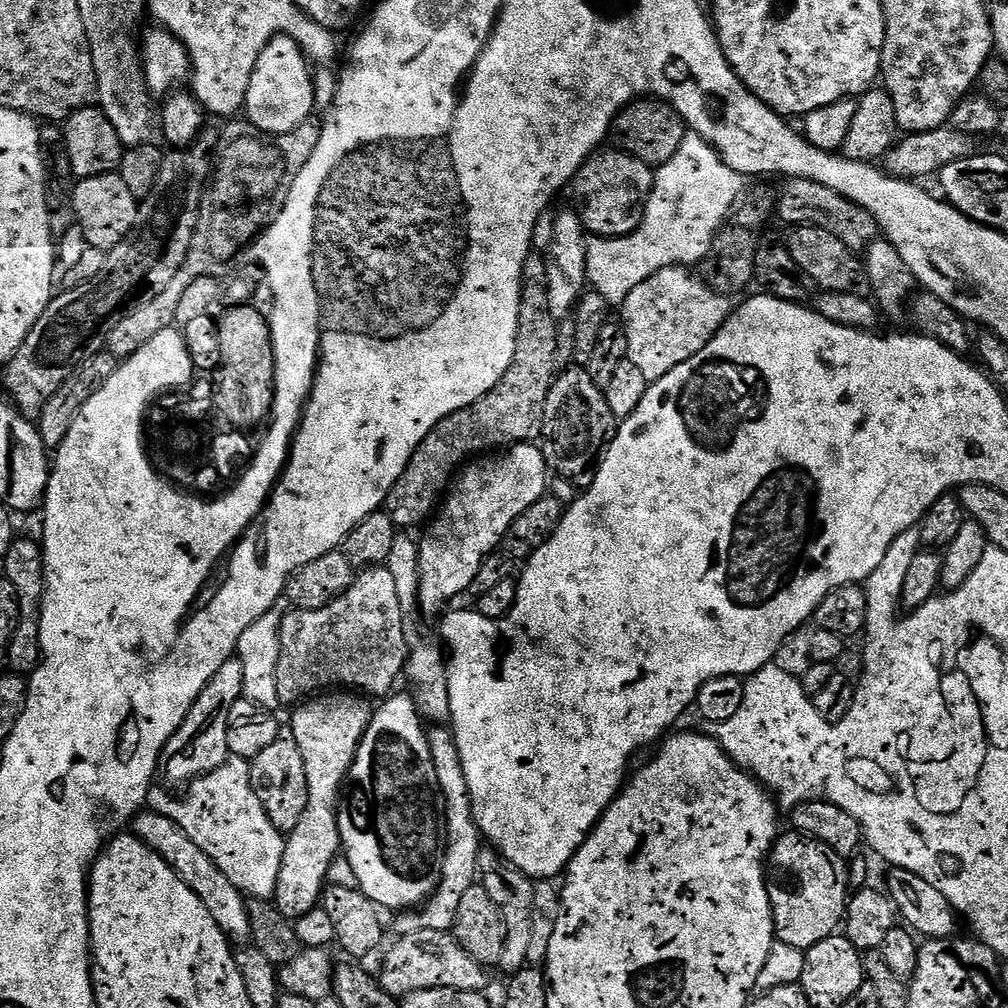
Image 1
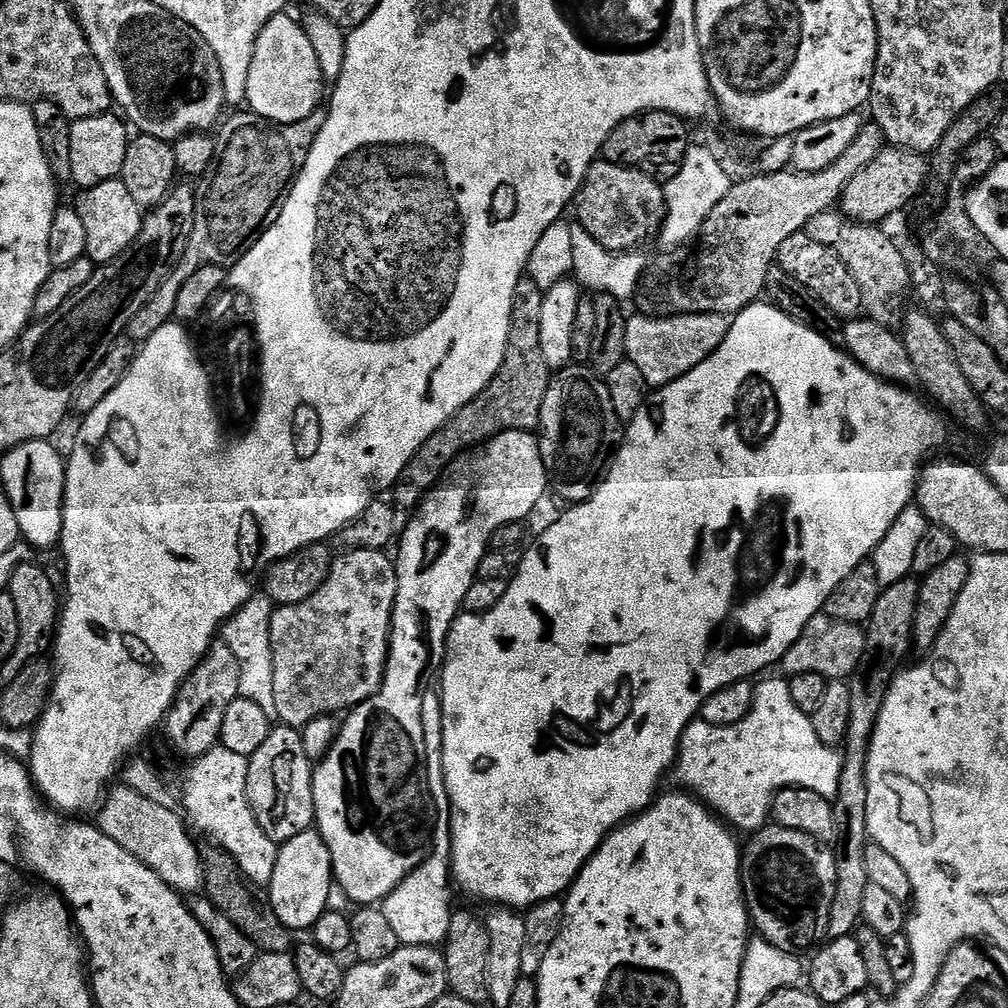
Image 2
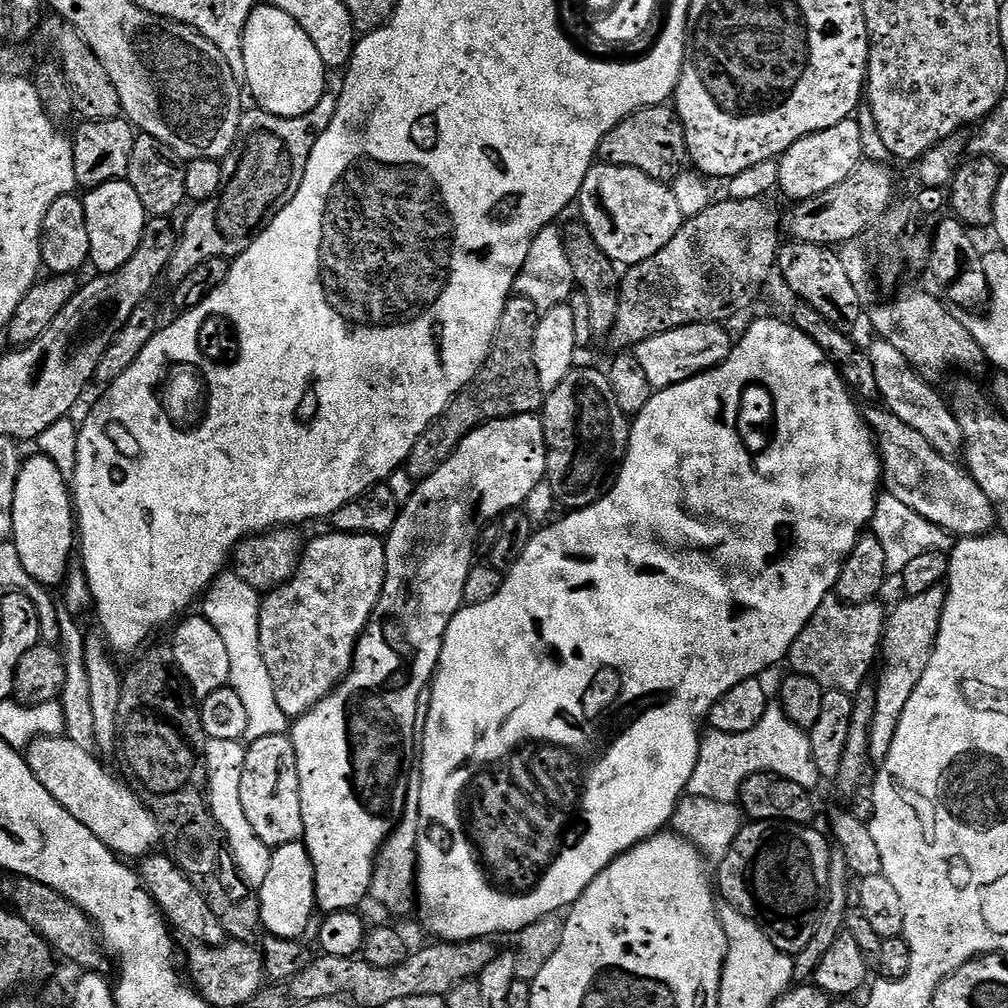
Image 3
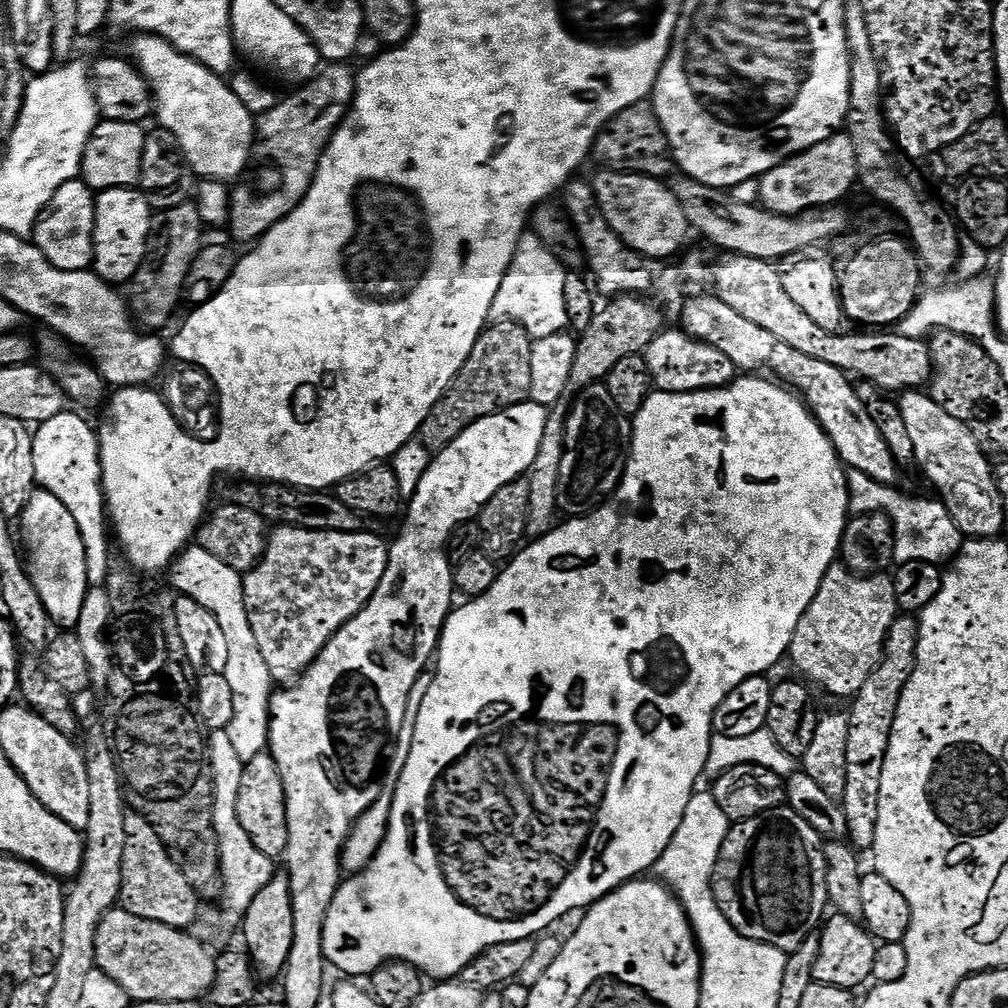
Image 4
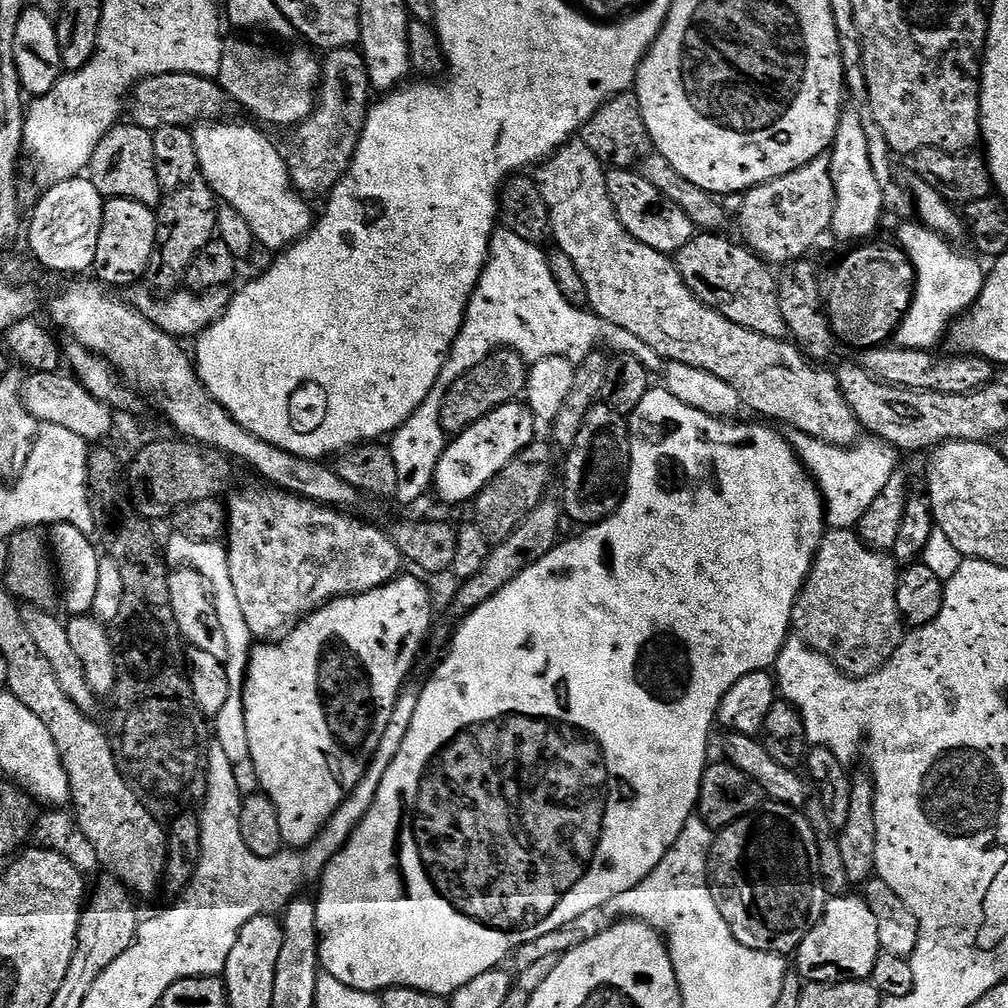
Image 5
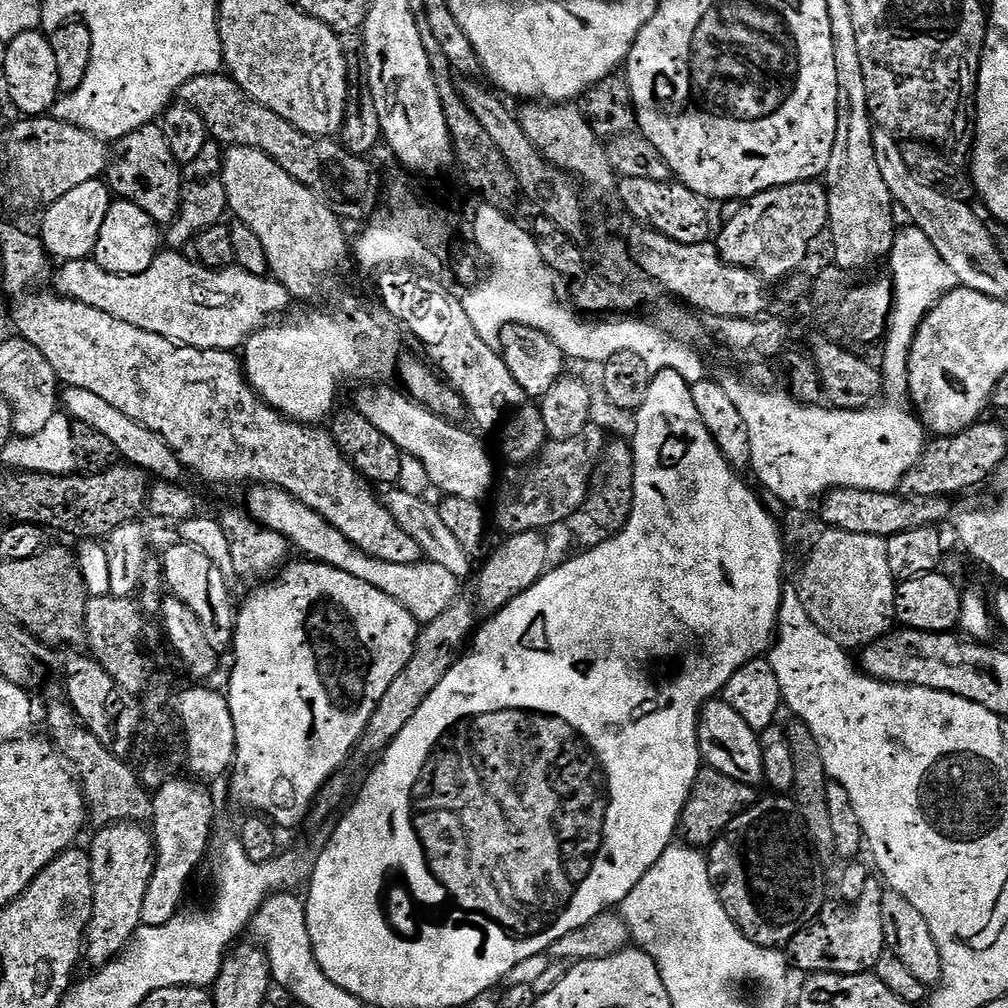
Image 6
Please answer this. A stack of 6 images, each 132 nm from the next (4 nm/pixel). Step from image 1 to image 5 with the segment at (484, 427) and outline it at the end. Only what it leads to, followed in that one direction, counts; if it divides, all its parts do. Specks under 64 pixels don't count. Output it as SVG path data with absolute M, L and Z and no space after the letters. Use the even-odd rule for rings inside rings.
M497 348L491 352L481 364L474 366L474 370L470 370L448 387L440 411L444 433L455 438L496 408L519 401L528 387L529 367L529 361L523 360L512 348Z

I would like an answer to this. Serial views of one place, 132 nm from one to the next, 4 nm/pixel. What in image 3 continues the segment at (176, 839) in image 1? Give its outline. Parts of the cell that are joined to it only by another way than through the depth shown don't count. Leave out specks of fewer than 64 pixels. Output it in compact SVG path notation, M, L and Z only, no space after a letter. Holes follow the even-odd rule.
M42 737L28 745L26 759L34 778L117 857L147 857L153 851L151 848L161 843L160 823L127 783L116 781L82 745L68 739Z

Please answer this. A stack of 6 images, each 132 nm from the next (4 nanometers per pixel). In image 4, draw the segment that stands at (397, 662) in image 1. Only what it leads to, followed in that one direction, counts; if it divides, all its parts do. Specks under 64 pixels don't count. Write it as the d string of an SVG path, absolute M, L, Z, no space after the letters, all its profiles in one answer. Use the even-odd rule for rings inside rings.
M281 524L273 527L268 534L268 544L264 548L264 557L255 564L249 572L243 573L244 577L244 597L246 598L246 614L250 618L250 630L254 630L254 639L258 642L258 650L262 650L262 658L266 661L266 666L270 666L270 674L273 681L280 686L288 686L300 679L313 662L322 654L326 642L334 638L334 634L350 618L354 618L366 606L366 602L378 590L382 582L382 574L386 574L388 565L389 545L384 544L383 535L375 532L323 532L322 530L302 530L294 526Z

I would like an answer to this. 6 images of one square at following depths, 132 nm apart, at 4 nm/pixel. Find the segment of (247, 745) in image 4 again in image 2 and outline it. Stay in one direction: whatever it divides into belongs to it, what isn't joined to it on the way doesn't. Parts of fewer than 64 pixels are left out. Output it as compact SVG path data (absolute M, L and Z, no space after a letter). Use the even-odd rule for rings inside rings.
M253 594L249 596L246 603L241 604L235 612L229 615L222 629L222 638L226 642L226 646L230 646L234 658L238 658L239 699L255 702L262 710L266 710L266 714L270 718L275 717L276 714L274 710L274 654L270 646L270 622L273 611L274 605L270 597L263 594Z

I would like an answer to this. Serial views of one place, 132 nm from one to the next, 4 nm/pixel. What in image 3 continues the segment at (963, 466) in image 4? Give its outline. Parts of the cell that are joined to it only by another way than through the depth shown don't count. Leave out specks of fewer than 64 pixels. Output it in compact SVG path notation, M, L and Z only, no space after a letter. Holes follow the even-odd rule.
M879 338L873 341L872 348L867 349L867 354L870 362L874 362L874 374L878 377L878 390L883 407L898 418L902 418L906 426L918 430L918 434L921 434L922 438L944 457L948 459L957 457L963 449L961 427L958 426L947 399L945 397L943 399L934 389L937 387L922 379L912 369L912 364L902 354L902 350L897 350L895 346L890 346L890 342Z

